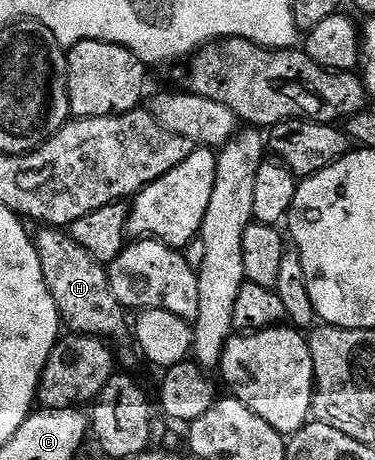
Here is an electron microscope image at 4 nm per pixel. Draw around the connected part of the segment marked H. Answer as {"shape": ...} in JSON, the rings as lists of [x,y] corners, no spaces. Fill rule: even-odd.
{"shape":[[[43,228],[40,231],[39,235],[34,235],[33,241],[41,260],[47,290],[57,304],[62,325],[72,334],[92,334],[104,340],[121,337],[123,329],[126,326],[128,329],[129,318],[126,318],[128,315],[117,296],[113,296],[107,279],[108,267],[72,240],[66,229]]]}

